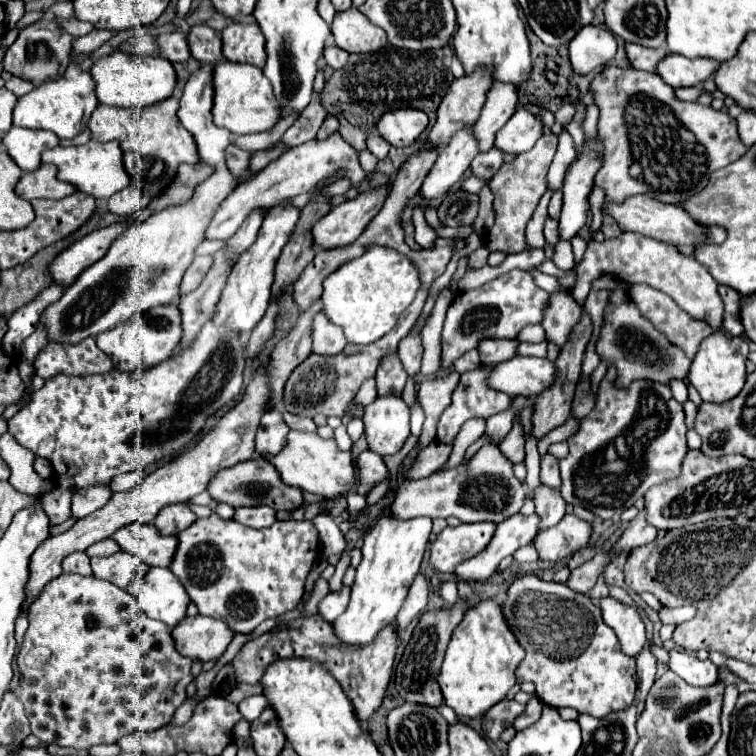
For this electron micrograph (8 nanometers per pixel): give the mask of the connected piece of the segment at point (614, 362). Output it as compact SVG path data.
M624 300L622 304L608 304L604 308L604 324L596 340L596 352L600 360L616 368L616 386L620 388L628 388L634 380L654 380L662 384L670 384L674 378L684 380L692 362L682 350L678 350L678 346L670 346L666 336L658 334L658 330L642 318L630 300Z

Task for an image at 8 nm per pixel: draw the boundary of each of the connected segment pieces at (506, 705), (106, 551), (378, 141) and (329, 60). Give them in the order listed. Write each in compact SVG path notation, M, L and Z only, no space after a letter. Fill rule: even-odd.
M502 700L496 706L490 708L490 712L486 712L482 716L482 730L484 734L496 742L500 738L500 734L504 732L504 728L512 726L512 722L516 720L516 716L520 716L524 712L524 706L516 700Z
M108 538L108 540L100 540L100 542L92 544L92 546L86 550L86 554L88 554L88 556L110 556L110 554L114 554L114 552L118 552L118 550L120 550L118 544Z
M372 132L372 134L368 136L368 150L370 150L378 160L382 160L382 158L386 158L386 154L388 154L388 150L390 150L390 144L388 144L378 132Z
M328 42L328 44L324 46L324 54L322 54L322 56L324 56L326 64L328 64L330 68L334 68L334 70L344 68L346 62L348 62L348 52L344 52L342 48L334 46L332 42Z

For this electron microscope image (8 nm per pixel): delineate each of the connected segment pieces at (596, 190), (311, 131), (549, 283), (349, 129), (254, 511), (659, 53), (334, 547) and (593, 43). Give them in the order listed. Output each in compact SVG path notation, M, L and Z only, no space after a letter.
M593 187L588 201L590 202L590 211L592 213L592 223L589 228L589 234L590 239L593 240L594 233L600 228L602 224L601 206L605 201L604 191L599 187Z
M314 94L312 96L312 102L306 106L306 110L298 116L298 120L282 134L280 138L280 144L292 148L292 146L298 146L298 144L304 144L308 140L314 140L316 138L316 132L318 128L322 126L324 122L324 108L320 106L320 94Z
M532 268L530 272L534 274L534 280L536 280L536 284L538 284L542 290L548 290L550 294L554 294L554 292L564 292L564 290L566 290L566 288L558 282L558 278L554 278L554 276L546 276L546 274L538 272L536 268Z
M340 118L340 134L342 134L342 138L348 140L348 144L352 144L356 148L358 154L362 150L366 150L366 134L356 126L350 126L344 118Z
M256 506L256 508L234 508L234 522L240 522L244 526L250 528L268 528L272 526L274 518L274 510L270 506Z
M626 44L626 52L630 58L632 68L638 70L648 70L648 72L656 72L656 64L668 56L668 48L646 48L646 46L638 46L638 44Z
M318 514L314 520L312 520L320 532L320 540L322 540L322 550L324 552L332 552L332 554L342 554L346 550L346 538L344 534L340 532L338 524L324 516L324 514Z
M584 26L570 42L570 60L576 74L588 74L606 62L610 62L616 54L616 38L606 28L600 26Z

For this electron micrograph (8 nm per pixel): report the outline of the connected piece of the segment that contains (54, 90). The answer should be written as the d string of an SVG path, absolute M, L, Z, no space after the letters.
M72 62L60 80L44 82L40 86L36 86L30 94L24 94L18 98L18 104L14 108L14 126L42 128L42 130L50 130L50 132L58 134L60 140L62 138L70 140L86 128L86 124L92 116L92 110L98 106L94 88L96 88L96 84L94 84L92 76L88 72L82 72Z

